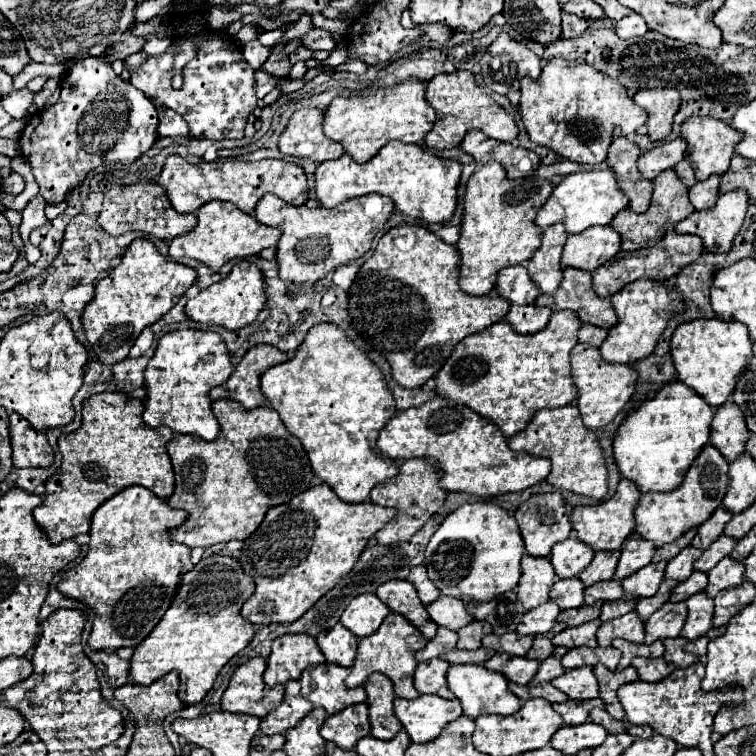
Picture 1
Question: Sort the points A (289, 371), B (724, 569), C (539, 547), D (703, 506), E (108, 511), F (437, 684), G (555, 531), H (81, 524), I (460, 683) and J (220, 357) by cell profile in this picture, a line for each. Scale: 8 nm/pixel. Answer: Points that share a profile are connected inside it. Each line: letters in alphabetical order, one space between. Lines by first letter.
A
B
C G
D
E
F
H
I
J

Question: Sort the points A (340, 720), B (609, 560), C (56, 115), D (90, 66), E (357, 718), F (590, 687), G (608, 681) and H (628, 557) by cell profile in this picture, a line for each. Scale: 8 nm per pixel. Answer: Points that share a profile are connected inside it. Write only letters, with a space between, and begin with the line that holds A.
A E
B
C D
F
G
H

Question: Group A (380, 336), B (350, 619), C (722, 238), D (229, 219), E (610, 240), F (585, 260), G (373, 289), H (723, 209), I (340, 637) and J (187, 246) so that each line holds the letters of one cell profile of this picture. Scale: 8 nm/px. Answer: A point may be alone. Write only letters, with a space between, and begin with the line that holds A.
A G
B
C H
D J
E F
I

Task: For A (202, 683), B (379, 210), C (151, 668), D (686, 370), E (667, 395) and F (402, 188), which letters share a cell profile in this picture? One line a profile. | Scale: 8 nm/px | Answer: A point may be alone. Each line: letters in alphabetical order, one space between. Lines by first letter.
A C
B
D
E
F

